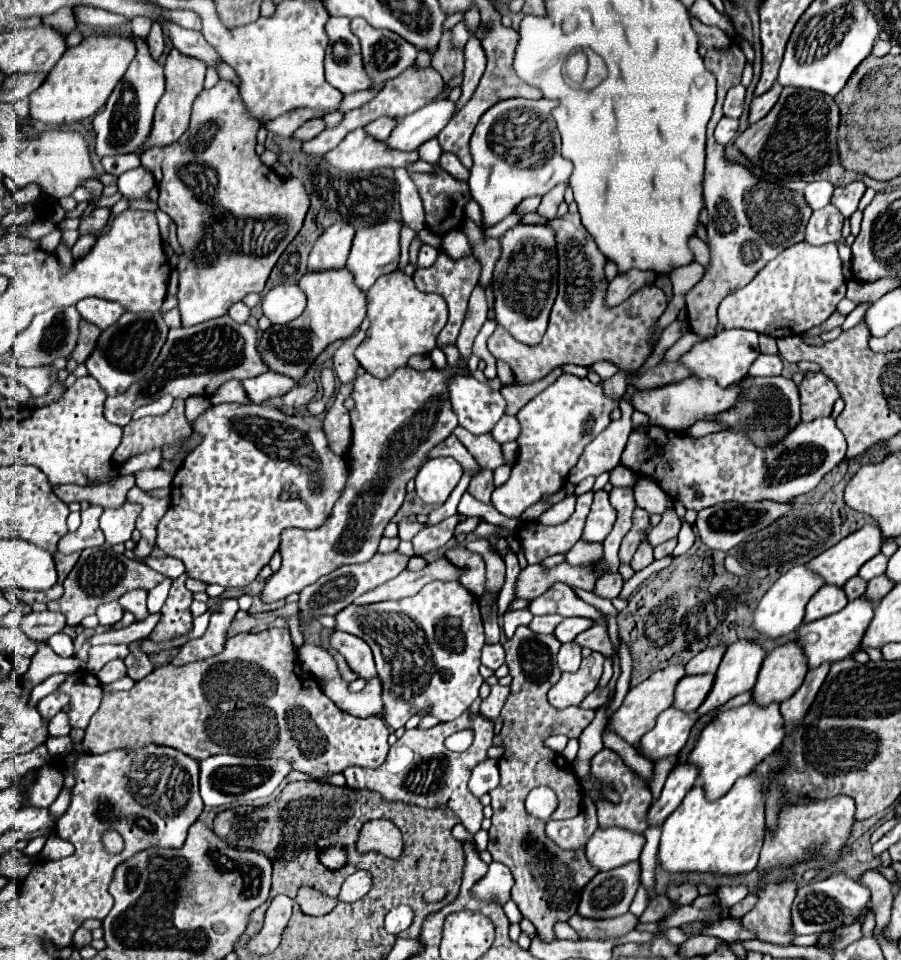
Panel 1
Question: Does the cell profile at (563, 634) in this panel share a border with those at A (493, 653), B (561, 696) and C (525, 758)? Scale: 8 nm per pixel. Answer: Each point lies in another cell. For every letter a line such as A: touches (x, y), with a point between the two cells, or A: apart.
A: apart
B: apart
C: touches (557, 637)

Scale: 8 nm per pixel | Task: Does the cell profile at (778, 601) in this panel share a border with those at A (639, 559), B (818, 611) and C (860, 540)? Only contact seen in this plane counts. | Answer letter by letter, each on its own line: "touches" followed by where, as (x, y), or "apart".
A: apart
B: touches (809, 599)
C: touches (815, 573)

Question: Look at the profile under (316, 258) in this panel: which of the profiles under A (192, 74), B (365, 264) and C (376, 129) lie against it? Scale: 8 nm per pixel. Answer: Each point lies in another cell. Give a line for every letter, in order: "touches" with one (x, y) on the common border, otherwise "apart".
A: apart
B: touches (350, 249)
C: apart

